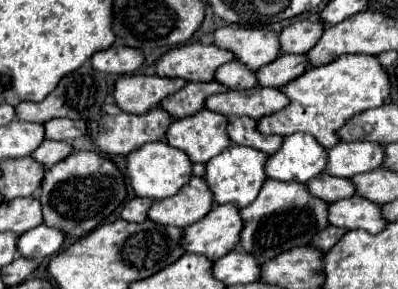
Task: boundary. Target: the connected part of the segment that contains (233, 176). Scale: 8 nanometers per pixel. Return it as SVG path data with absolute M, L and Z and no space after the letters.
M230 145L220 155L212 157L206 163L206 181L214 193L214 201L220 205L222 203L236 203L238 207L250 205L258 197L258 191L266 181L264 161L268 161L266 153L260 153L258 149L248 149L242 145Z

